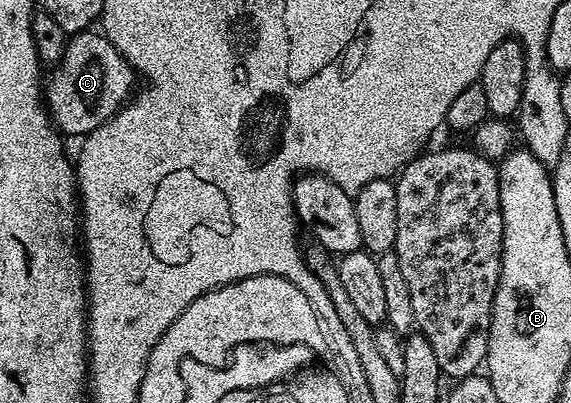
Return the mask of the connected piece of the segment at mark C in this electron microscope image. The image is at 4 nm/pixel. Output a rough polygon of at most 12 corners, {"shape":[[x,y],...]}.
{"shape":[[99,31],[74,34],[45,77],[60,134],[97,131],[137,74]]}

